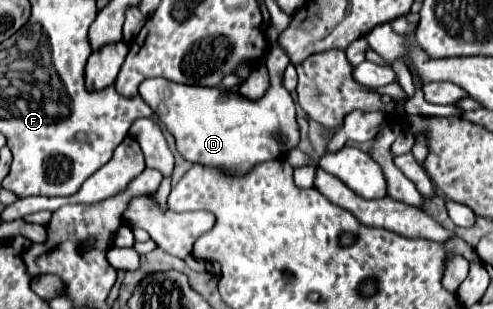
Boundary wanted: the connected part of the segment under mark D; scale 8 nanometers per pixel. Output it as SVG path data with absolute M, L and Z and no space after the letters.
M273 45L267 61L271 85L257 101L245 99L239 93L221 91L221 87L181 85L169 79L145 79L139 85L139 95L175 137L177 151L185 161L213 167L233 177L243 177L255 165L283 159L291 149L299 145L295 103L283 85L283 73L287 65L289 59L283 49Z

